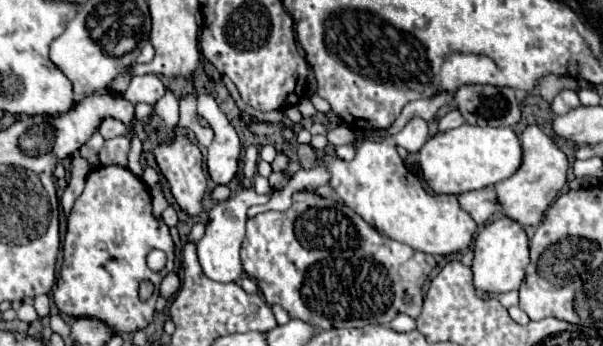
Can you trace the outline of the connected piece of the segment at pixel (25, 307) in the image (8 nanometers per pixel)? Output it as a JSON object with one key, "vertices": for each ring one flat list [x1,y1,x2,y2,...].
{"vertices":[[23,304,18,310,17,310,17,318,26,322,31,323,38,319,38,314,32,304]]}

